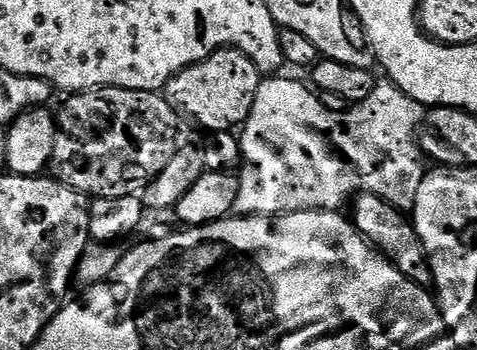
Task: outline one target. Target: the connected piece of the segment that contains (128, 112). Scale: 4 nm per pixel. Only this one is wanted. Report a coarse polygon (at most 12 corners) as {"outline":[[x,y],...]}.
{"outline":[[99,86],[57,114],[49,170],[139,194],[174,156],[162,93]]}

